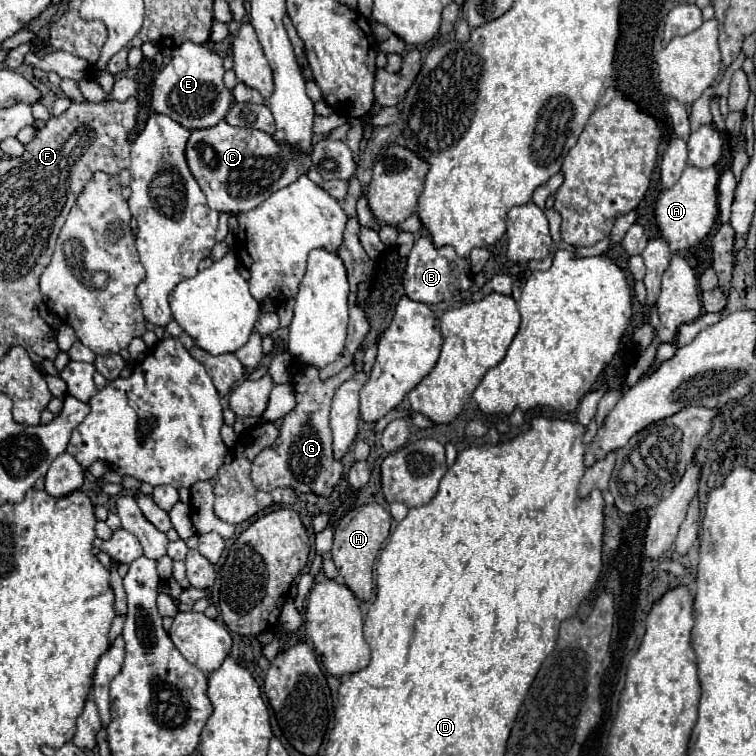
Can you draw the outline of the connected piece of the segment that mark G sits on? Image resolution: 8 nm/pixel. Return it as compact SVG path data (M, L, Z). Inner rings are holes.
M295 359L291 361L293 367L293 377L291 385L295 389L295 399L297 405L291 413L283 417L283 423L279 427L279 437L277 441L263 449L251 469L251 477L257 489L271 491L273 489L273 477L289 477L289 487L297 493L321 493L321 495L331 495L333 487L341 481L343 475L343 465L339 459L333 457L333 437L331 437L331 427L329 427L329 409L331 409L331 399L335 389L351 379L355 375L355 365L347 365L341 373L321 379L319 369L313 365L301 365Z

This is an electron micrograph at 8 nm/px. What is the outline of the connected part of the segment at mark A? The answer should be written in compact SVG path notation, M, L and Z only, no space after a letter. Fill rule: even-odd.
M689 165L683 171L681 179L673 187L663 189L657 195L655 225L659 229L659 237L669 243L671 253L691 249L693 245L703 241L707 237L707 233L711 231L711 227L717 219L717 213L719 213L719 209L717 209L717 179L719 179L719 171L715 167L709 167L703 171L703 169L695 169Z

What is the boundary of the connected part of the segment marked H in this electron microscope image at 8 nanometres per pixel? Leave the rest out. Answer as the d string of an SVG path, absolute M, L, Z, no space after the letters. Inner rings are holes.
M365 503L355 509L351 509L337 525L335 529L335 541L333 541L333 561L339 569L339 575L343 577L345 585L355 593L359 601L369 601L373 591L373 563L375 557L387 539L391 529L391 513L385 511L379 503Z

